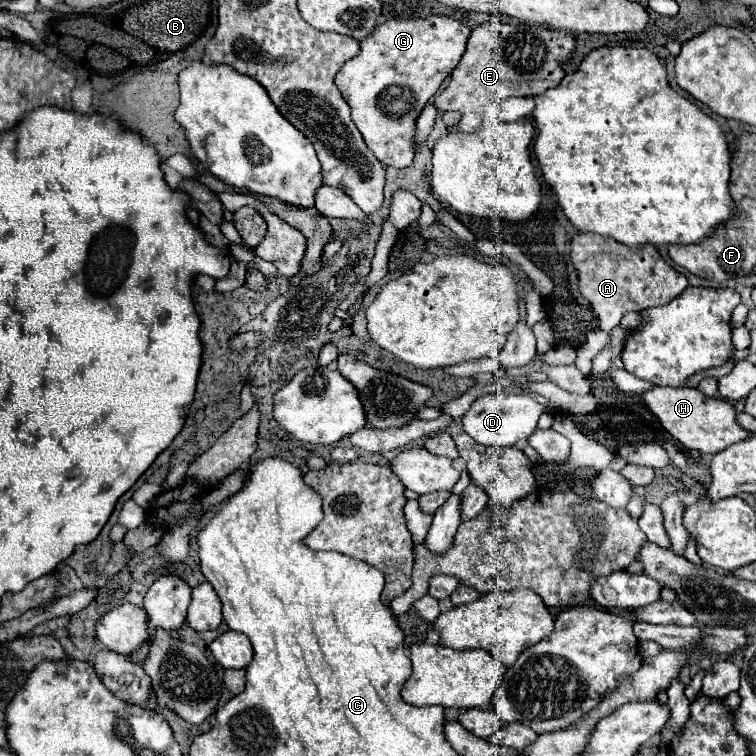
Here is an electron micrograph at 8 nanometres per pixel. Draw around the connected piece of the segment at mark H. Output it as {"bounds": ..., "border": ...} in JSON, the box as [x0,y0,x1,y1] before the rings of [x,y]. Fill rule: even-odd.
{"bounds":[641,388,749,454],"border":[[[649,388],[641,394],[645,406],[659,418],[661,426],[679,440],[685,448],[699,450],[705,454],[715,454],[725,450],[727,446],[735,444],[749,436],[737,422],[735,422],[735,408],[731,402],[719,396],[705,396],[695,388]]]}

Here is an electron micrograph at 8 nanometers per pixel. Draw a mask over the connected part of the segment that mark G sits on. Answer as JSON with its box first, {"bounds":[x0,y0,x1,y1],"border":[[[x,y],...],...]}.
{"bounds":[335,18,469,168],"border":[[[389,18],[361,42],[361,50],[337,74],[335,84],[351,106],[351,118],[385,166],[407,168],[415,156],[415,120],[465,54],[469,28],[455,18]]]}

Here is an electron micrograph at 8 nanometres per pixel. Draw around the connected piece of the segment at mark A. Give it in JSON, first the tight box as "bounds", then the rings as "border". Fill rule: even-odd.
{"bounds":[569,232,689,332],"border":[[[585,232],[573,234],[569,244],[571,262],[579,278],[579,294],[589,302],[597,316],[597,326],[605,332],[617,328],[625,312],[641,312],[651,306],[669,304],[689,284],[683,274],[679,274],[671,264],[663,260],[653,244],[645,244],[641,248],[625,248],[625,244],[617,244],[613,238]]]}

